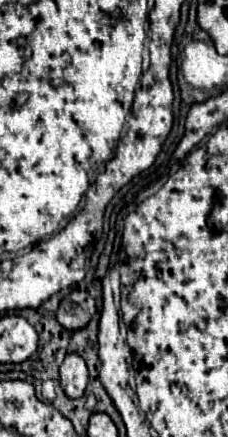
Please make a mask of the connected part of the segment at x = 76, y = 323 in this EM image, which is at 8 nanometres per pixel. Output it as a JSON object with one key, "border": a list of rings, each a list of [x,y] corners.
{"border":[[[71,291],[57,309],[57,321],[69,329],[69,331],[77,331],[83,329],[91,317],[95,315],[95,299],[87,293],[87,291]]]}

